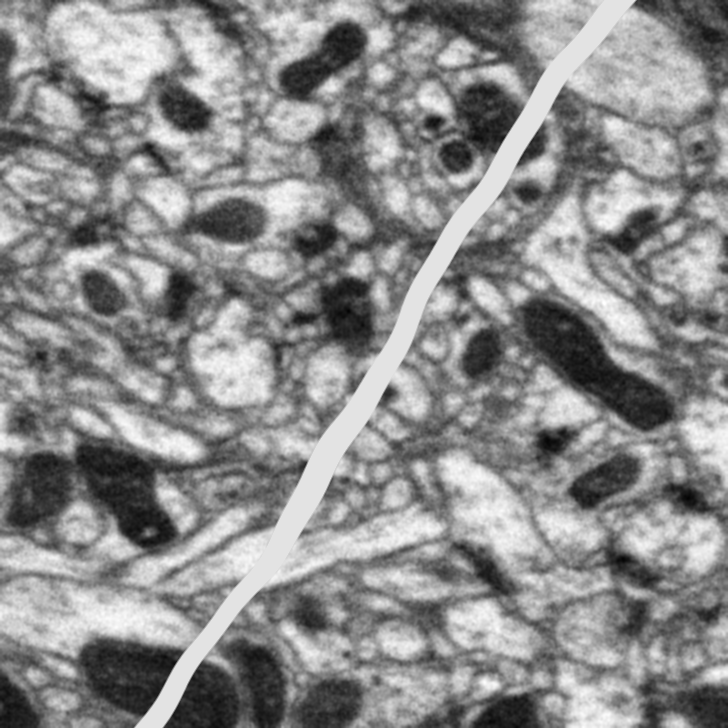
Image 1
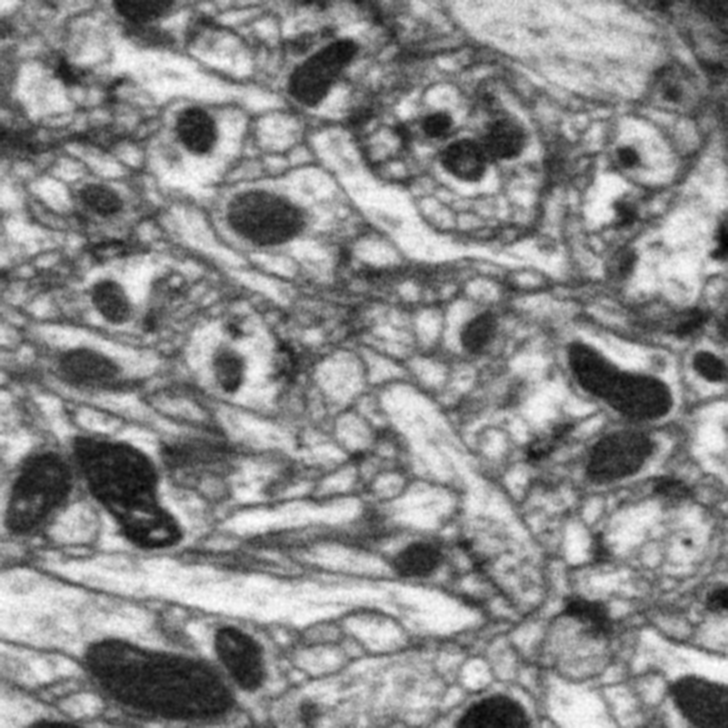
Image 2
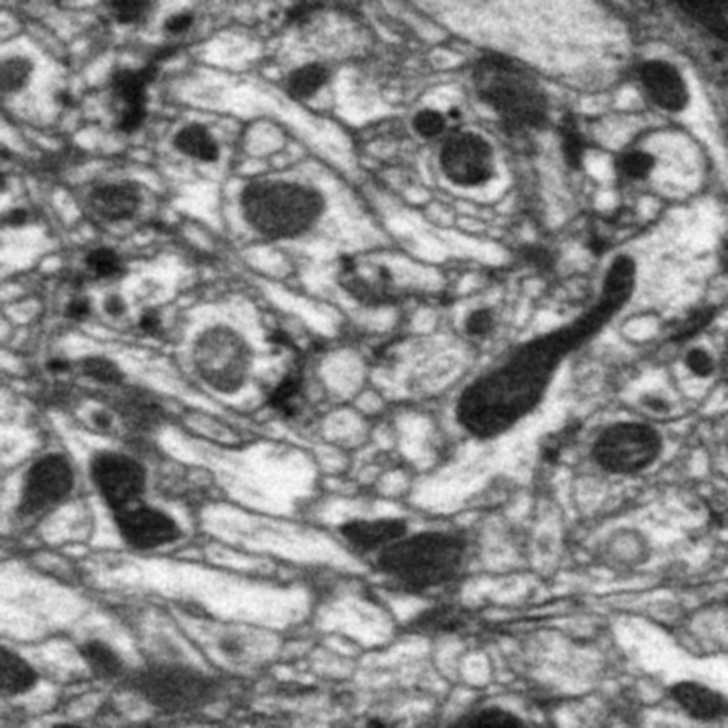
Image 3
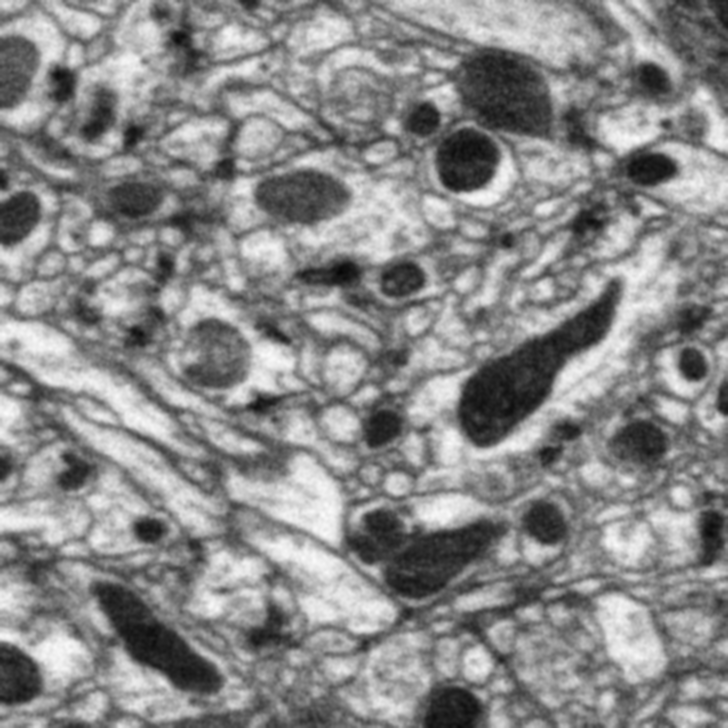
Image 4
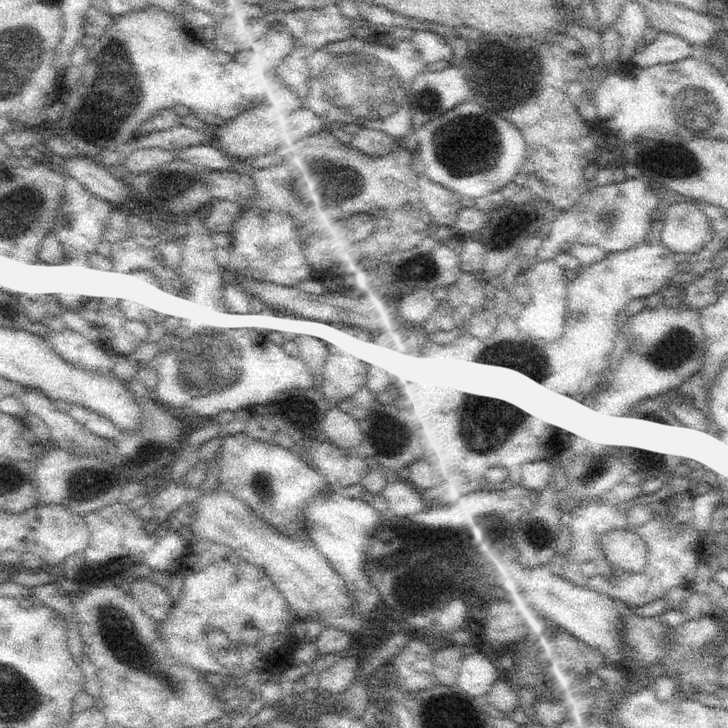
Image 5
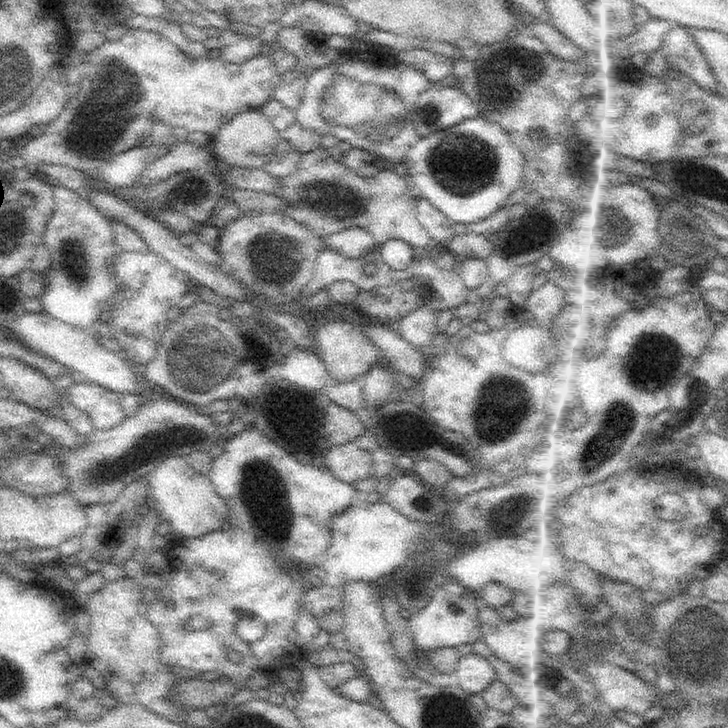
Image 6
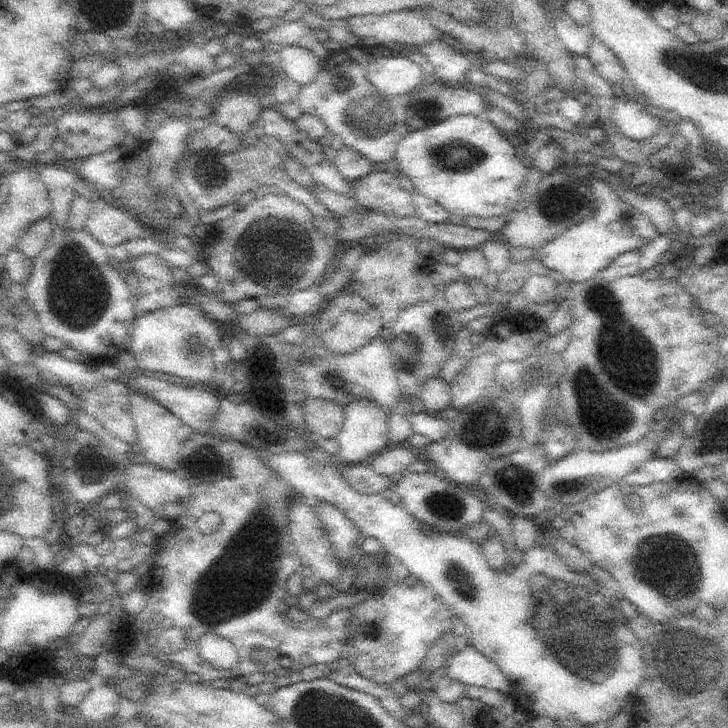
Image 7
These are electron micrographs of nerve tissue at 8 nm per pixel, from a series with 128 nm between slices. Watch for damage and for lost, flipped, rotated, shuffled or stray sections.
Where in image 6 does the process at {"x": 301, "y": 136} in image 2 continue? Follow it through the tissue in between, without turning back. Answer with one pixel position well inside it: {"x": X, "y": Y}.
{"x": 250, "y": 142}

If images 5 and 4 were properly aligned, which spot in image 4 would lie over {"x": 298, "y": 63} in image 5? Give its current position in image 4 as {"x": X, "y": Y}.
{"x": 298, "y": 74}

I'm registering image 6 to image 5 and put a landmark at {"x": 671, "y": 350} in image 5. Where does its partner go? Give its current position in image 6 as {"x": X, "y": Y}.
{"x": 669, "y": 361}

